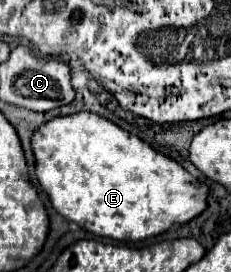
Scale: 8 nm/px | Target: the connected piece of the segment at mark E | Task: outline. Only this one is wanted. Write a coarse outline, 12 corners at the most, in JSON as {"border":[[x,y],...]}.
{"border":[[80,111],[32,133],[52,207],[96,237],[188,223],[208,185]]}

